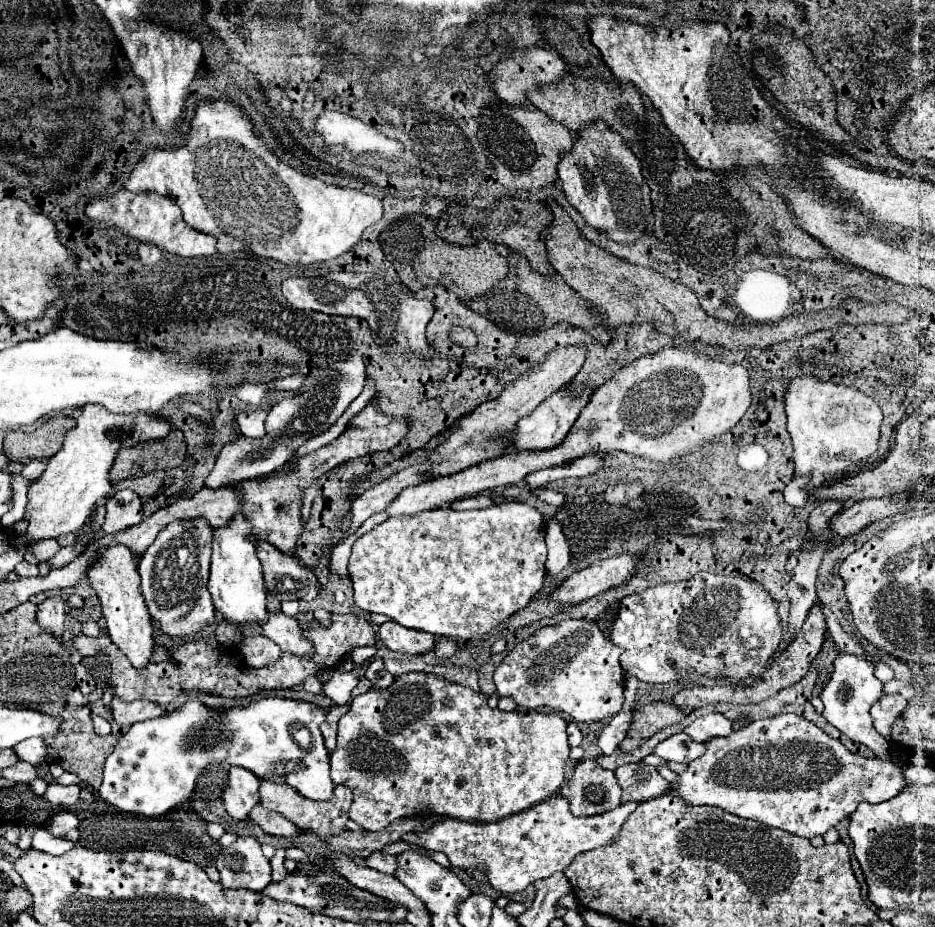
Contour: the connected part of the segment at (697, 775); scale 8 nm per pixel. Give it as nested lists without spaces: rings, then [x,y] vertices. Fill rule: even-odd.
[[[779,714],[765,720],[755,720],[729,736],[709,740],[705,756],[693,760],[687,770],[679,774],[679,778],[681,786],[671,792],[683,796],[689,804],[719,806],[735,816],[783,828],[803,838],[825,834],[829,828],[853,814],[861,802],[885,802],[897,796],[905,786],[903,772],[897,764],[853,754],[839,740],[831,738],[819,726],[797,714]]]

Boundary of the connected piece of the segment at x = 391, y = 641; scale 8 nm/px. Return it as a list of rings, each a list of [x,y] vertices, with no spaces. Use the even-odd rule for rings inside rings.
[[[393,620],[379,626],[379,638],[387,648],[409,656],[425,654],[427,650],[433,648],[433,642],[435,642],[435,636],[421,630],[405,628]]]

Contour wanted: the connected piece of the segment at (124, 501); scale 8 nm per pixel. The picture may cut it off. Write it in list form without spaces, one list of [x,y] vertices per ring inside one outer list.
[[[123,490],[107,500],[107,518],[103,524],[103,532],[113,534],[133,524],[139,524],[141,520],[143,520],[141,498],[133,490]]]

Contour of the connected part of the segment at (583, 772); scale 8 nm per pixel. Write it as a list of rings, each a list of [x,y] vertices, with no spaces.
[[[581,760],[575,766],[573,778],[563,784],[559,794],[571,800],[571,812],[575,816],[595,816],[595,814],[611,812],[621,806],[621,788],[617,784],[615,774],[611,770],[601,768],[595,760]]]

